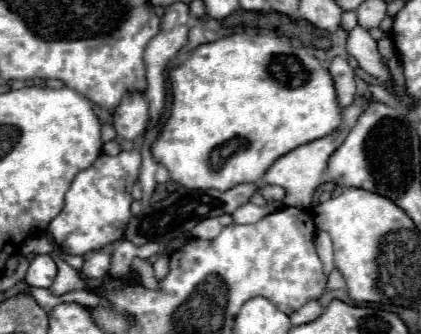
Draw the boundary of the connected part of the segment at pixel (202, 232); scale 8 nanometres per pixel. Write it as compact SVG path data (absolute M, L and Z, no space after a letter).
M224 214L224 216L218 216L218 218L206 218L206 220L202 220L202 222L198 222L198 226L194 226L194 230L192 230L192 236L196 236L196 238L216 238L220 232L222 232L222 228L224 226L228 226L228 224L232 224L234 220L232 220L232 216L228 216L228 214Z

